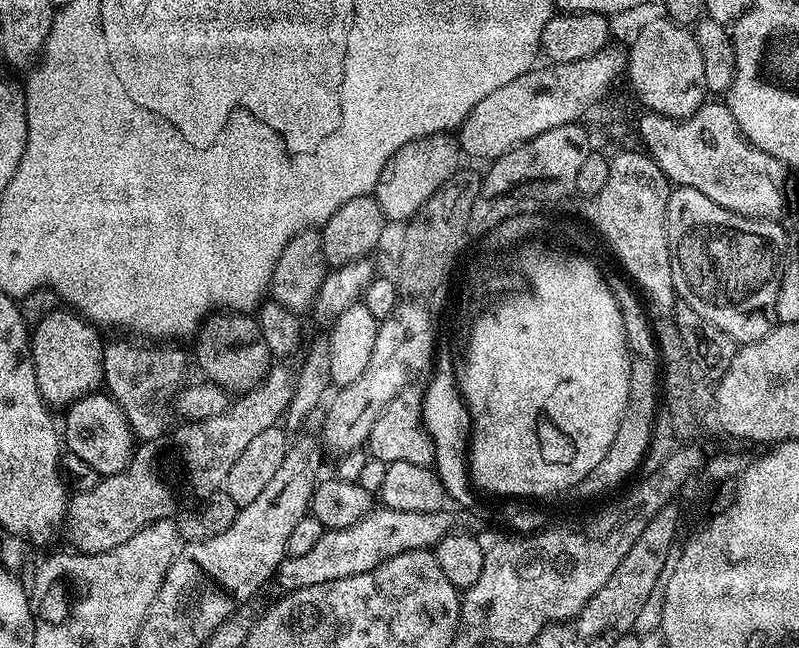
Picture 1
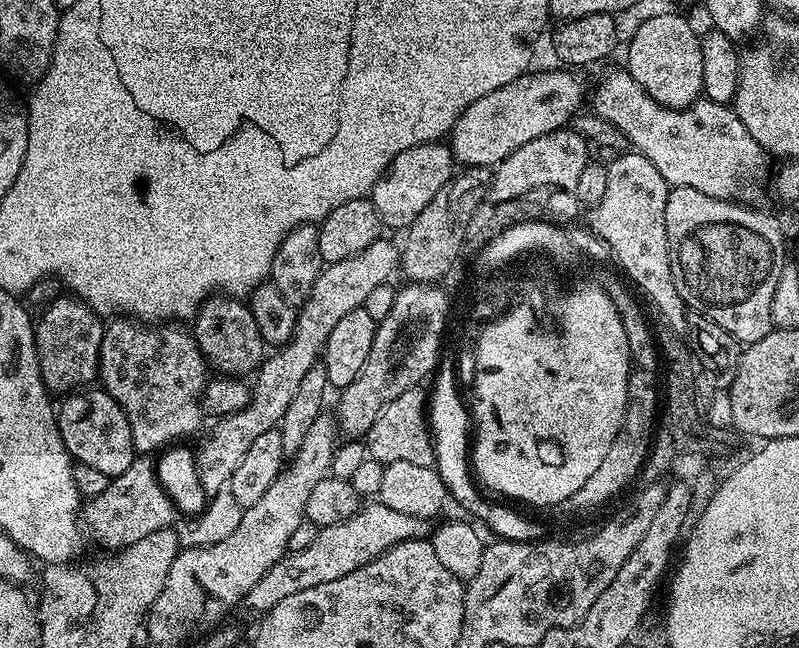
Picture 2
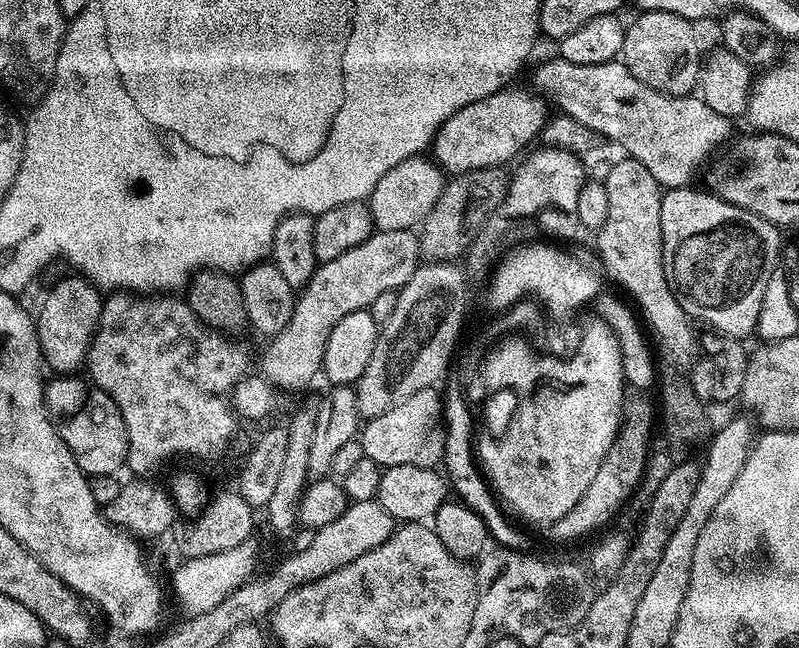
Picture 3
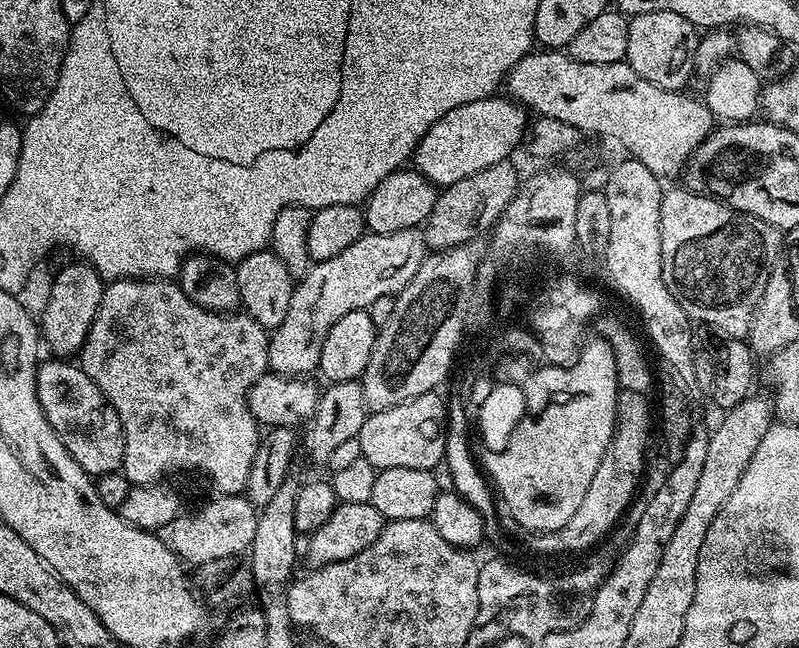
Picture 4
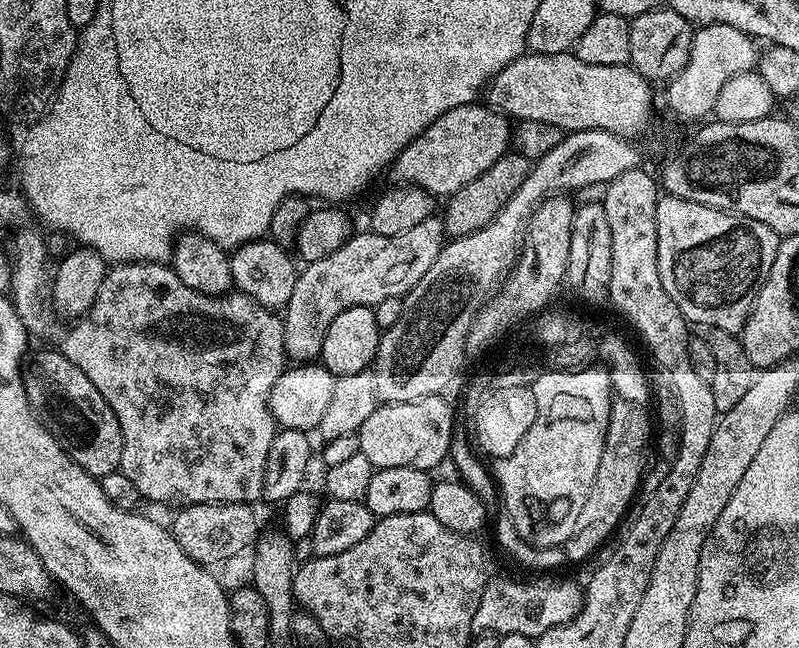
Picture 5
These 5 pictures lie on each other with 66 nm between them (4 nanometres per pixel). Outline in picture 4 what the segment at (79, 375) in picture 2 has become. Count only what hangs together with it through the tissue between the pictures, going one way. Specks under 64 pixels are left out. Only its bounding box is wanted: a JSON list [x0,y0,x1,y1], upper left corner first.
[38,262,106,358]

